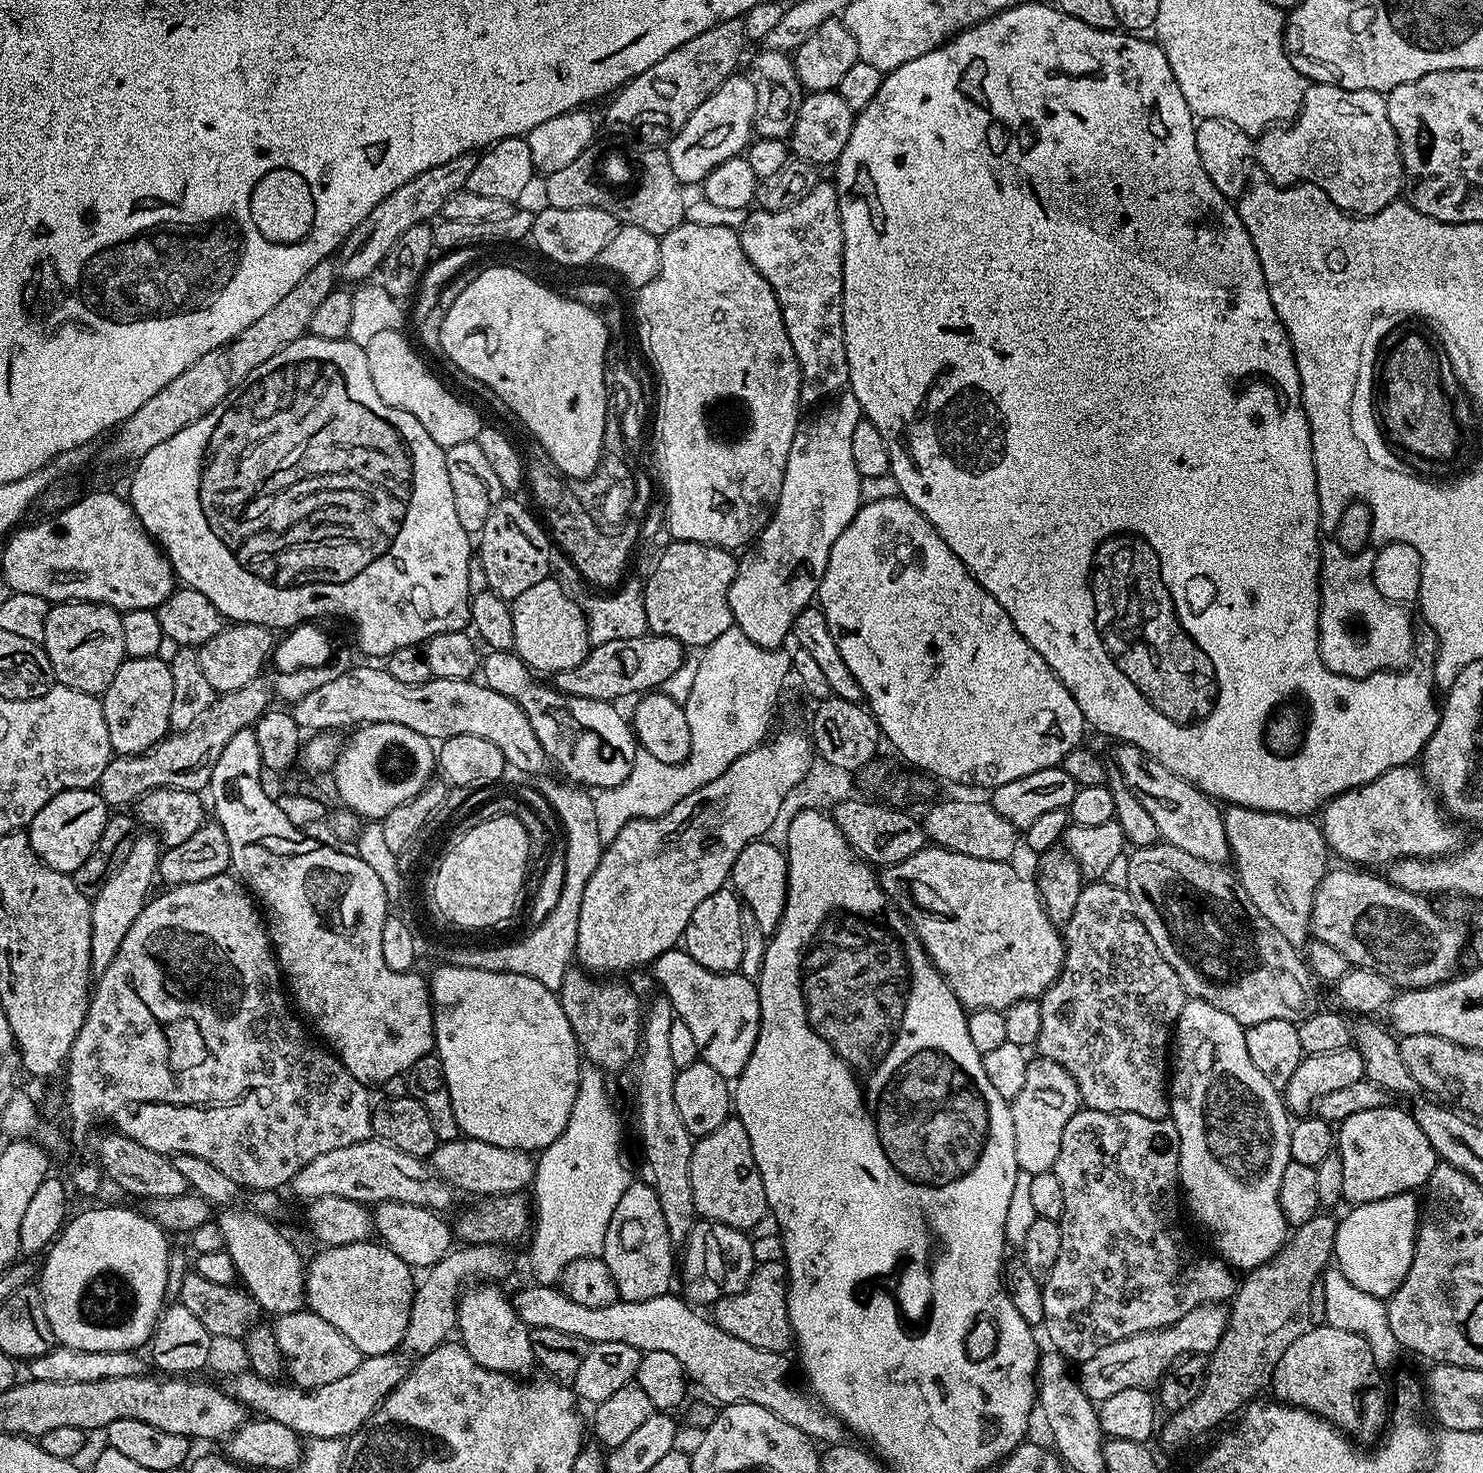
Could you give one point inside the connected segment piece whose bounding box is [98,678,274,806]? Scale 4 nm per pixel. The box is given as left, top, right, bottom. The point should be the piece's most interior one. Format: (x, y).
(184, 760)

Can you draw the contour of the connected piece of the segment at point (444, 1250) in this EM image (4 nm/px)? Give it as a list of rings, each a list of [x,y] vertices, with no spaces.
[[[382,1202],[371,1209],[372,1226],[379,1243],[385,1244],[390,1251],[398,1254],[413,1270],[427,1270],[439,1262],[454,1247],[454,1232],[431,1208],[414,1206],[406,1202]]]

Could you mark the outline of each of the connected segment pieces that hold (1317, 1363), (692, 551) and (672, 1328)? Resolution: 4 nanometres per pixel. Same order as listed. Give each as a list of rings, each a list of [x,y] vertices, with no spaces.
[[[1325,1322],[1319,1326],[1320,1328],[1316,1328],[1317,1326],[1309,1327],[1307,1332],[1304,1332],[1298,1338],[1294,1338],[1294,1342],[1286,1349],[1286,1354],[1282,1354],[1282,1359],[1278,1361],[1278,1366],[1272,1375],[1271,1391],[1276,1391],[1275,1399],[1277,1401],[1291,1404],[1293,1408],[1305,1408],[1308,1412],[1313,1412],[1315,1416],[1320,1416],[1323,1420],[1329,1420],[1335,1428],[1340,1429],[1345,1436],[1353,1441],[1359,1442],[1364,1446],[1371,1445],[1373,1442],[1381,1439],[1382,1433],[1390,1423],[1390,1392],[1389,1389],[1388,1392],[1384,1389],[1383,1378],[1385,1377],[1382,1375],[1380,1368],[1375,1365],[1374,1356],[1370,1352],[1370,1345],[1365,1338],[1360,1337],[1356,1333],[1350,1333],[1349,1330],[1336,1330]]]
[[[677,540],[669,545],[664,553],[663,551],[659,553],[659,560],[654,572],[643,581],[648,632],[653,636],[674,638],[689,649],[703,650],[734,624],[728,595],[730,594],[730,586],[736,577],[738,560],[729,549],[709,544]]]
[[[533,1283],[514,1296],[516,1315],[529,1329],[563,1330],[578,1334],[589,1345],[598,1342],[626,1342],[641,1352],[663,1350],[682,1362],[682,1370],[693,1385],[713,1396],[717,1405],[753,1404],[770,1410],[782,1422],[798,1426],[813,1441],[831,1446],[841,1439],[842,1425],[831,1412],[825,1410],[807,1391],[792,1385],[788,1377],[788,1356],[770,1350],[758,1350],[734,1334],[726,1334],[703,1311],[697,1310],[679,1295],[669,1294],[646,1298],[646,1302],[617,1299],[610,1306],[582,1306],[574,1302],[559,1287]]]

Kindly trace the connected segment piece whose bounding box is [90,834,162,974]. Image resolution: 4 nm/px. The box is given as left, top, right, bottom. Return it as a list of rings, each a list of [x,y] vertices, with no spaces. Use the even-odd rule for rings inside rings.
[[[137,835],[134,850],[126,857],[126,862],[118,866],[118,870],[102,886],[102,890],[92,900],[92,933],[90,934],[90,966],[93,973],[99,974],[114,962],[114,954],[118,954],[118,946],[122,946],[122,938],[134,926],[134,918],[138,918],[140,911],[150,899],[153,891],[152,879],[158,876],[162,844],[155,835]]]

